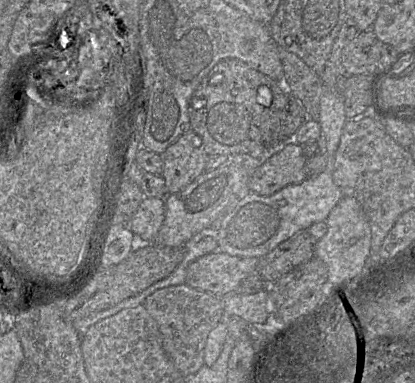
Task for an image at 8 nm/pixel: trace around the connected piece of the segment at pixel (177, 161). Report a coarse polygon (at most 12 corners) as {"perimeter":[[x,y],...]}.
{"perimeter":[[192,130],[161,156],[167,194],[204,173],[210,157]]}

